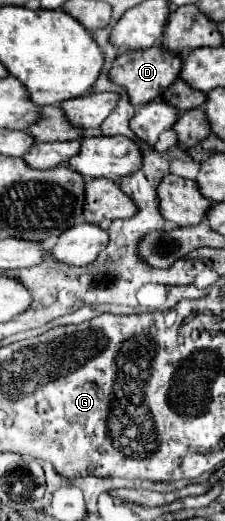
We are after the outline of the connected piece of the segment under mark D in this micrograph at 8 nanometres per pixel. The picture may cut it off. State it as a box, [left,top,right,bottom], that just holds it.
[108,46,182,106]

